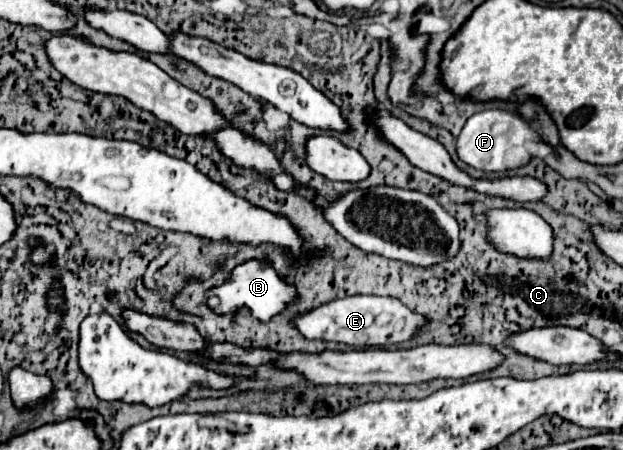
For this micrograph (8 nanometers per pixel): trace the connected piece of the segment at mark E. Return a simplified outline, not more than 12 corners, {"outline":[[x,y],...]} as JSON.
{"outline":[[350,296],[296,316],[306,338],[382,348],[428,324],[398,298]]}

